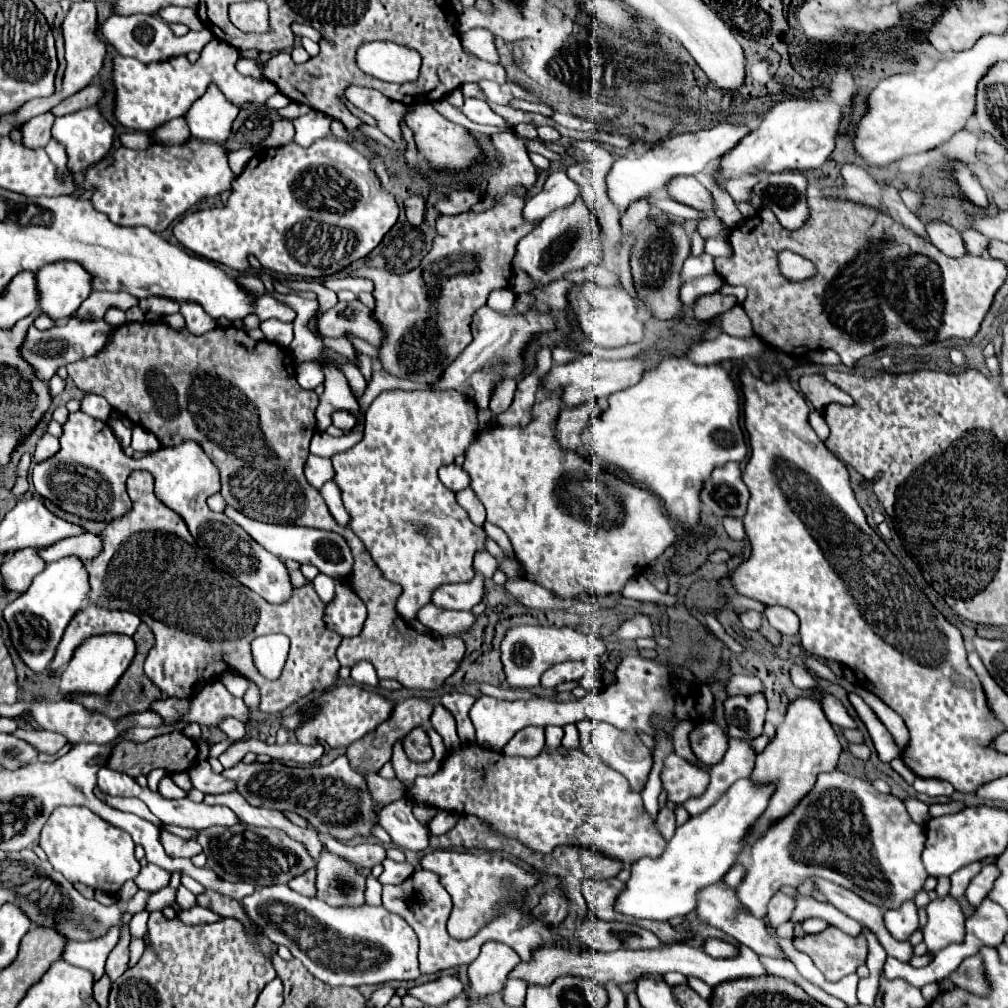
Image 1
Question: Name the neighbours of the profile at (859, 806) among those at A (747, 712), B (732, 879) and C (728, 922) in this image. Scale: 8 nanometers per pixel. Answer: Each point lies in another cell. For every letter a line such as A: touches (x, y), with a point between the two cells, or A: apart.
A: apart
B: touches (744, 875)
C: touches (745, 906)

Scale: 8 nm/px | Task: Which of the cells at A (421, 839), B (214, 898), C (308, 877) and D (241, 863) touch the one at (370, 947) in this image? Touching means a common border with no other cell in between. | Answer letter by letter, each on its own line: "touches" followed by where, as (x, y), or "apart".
A: apart
B: touches (246, 914)
C: touches (299, 893)
D: touches (271, 884)

